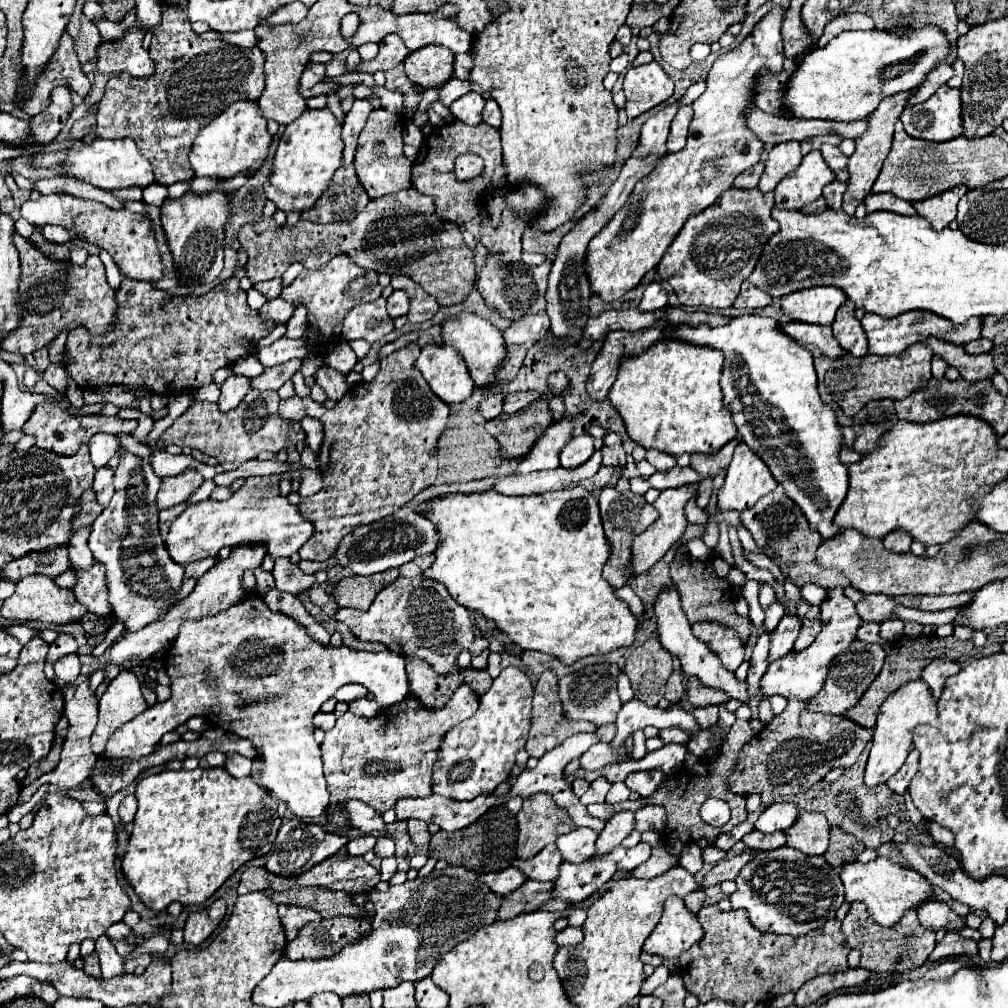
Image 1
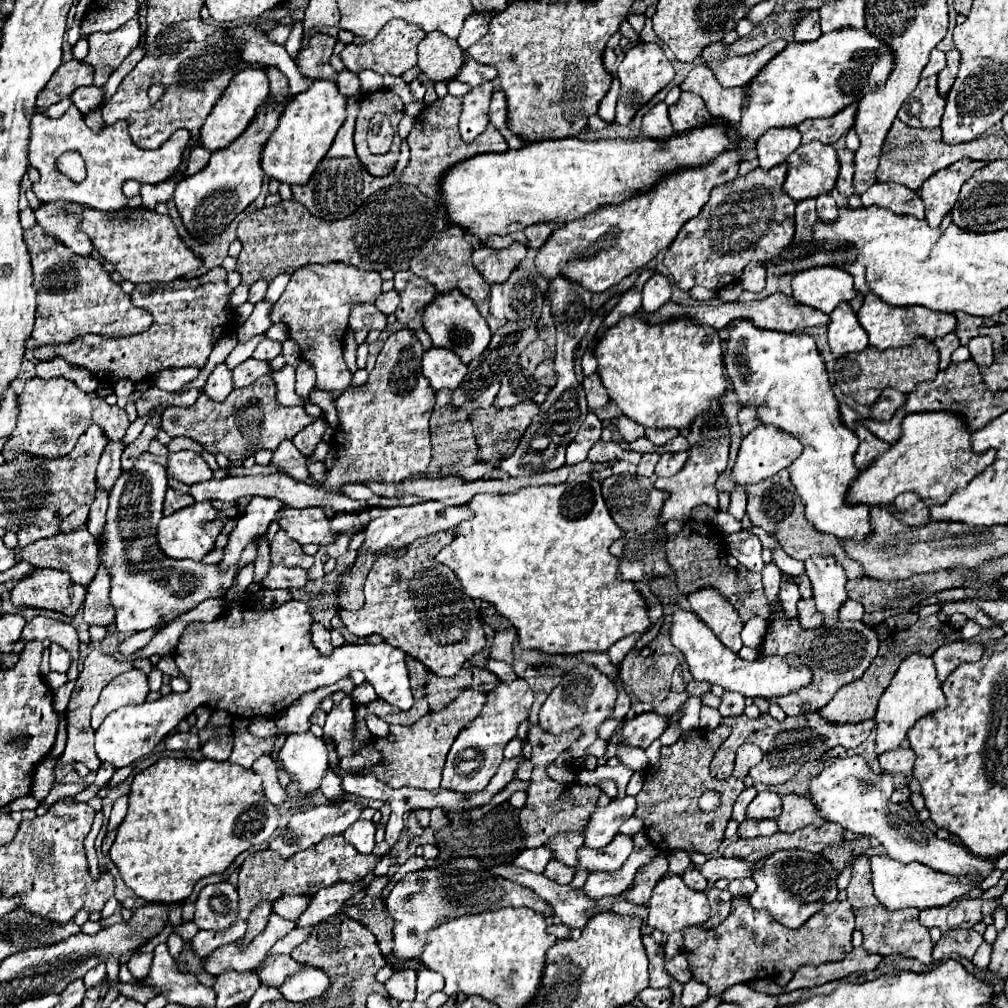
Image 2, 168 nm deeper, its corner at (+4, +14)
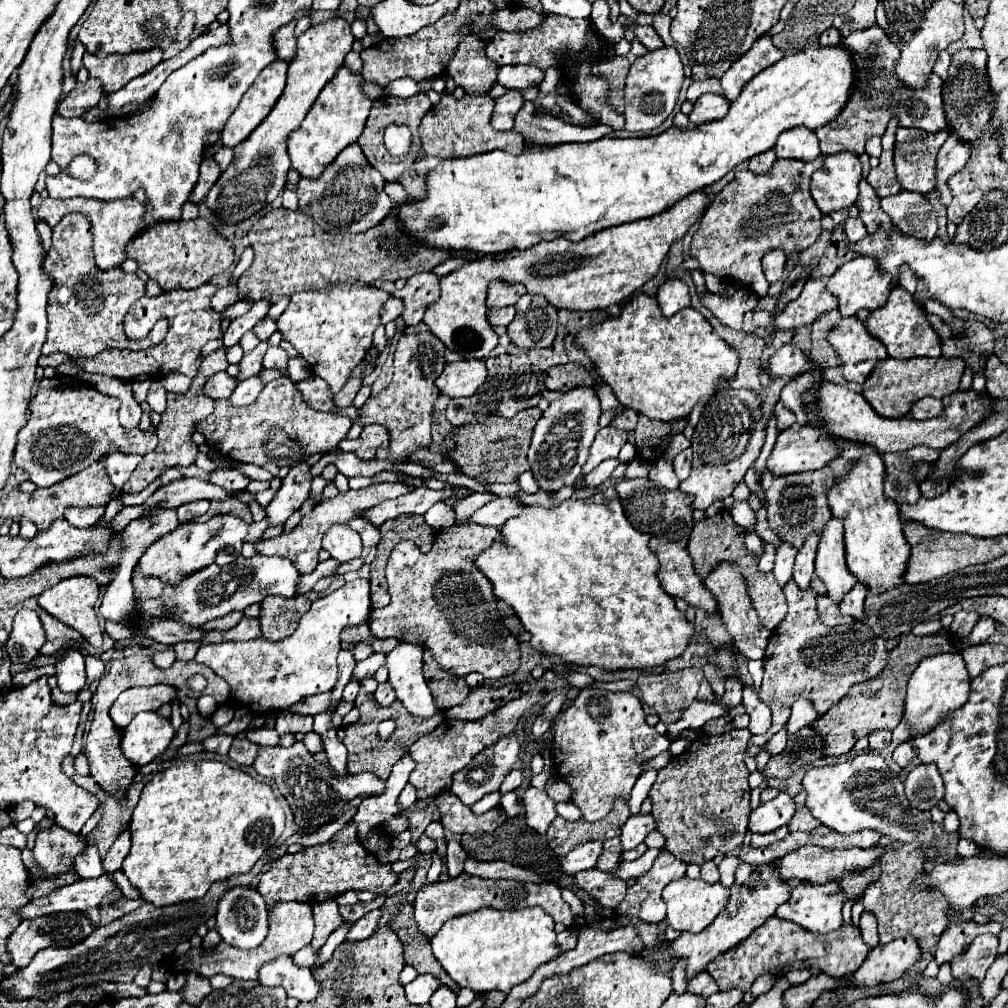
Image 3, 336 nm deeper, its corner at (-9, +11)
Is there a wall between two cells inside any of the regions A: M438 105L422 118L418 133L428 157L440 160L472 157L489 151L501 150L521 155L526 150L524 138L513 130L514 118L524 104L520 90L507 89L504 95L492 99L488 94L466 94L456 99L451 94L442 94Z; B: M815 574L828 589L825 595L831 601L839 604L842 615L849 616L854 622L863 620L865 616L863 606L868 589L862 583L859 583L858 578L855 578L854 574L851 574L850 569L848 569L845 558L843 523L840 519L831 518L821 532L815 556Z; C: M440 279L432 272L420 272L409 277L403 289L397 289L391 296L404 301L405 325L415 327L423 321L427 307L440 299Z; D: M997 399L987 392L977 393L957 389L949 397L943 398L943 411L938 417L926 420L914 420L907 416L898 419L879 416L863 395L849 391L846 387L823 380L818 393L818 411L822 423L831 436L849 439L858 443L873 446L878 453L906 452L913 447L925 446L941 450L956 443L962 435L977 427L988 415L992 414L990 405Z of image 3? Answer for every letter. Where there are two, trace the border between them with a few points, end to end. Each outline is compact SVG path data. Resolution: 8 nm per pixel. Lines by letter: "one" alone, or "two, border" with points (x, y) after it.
A: two, border (495, 99), (489, 124), (495, 130), (512, 130)
B: two, border (858, 583), (844, 595), (839, 604)
C: one
D: one

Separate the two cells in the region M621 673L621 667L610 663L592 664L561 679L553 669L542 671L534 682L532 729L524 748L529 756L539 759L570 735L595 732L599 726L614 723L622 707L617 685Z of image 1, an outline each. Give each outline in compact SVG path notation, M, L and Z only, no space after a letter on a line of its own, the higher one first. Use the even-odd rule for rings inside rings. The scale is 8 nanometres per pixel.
M597 663L562 676L558 685L565 716L571 721L593 722L597 727L614 723L622 707L617 685L617 679L621 673L622 669L617 664Z
M545 669L542 674L536 677L534 682L534 695L532 698L532 729L529 731L528 742L526 742L525 750L529 756L541 758L554 746L562 744L568 736L579 732L595 732L597 726L593 722L573 720L571 721L563 711L559 696L559 677L553 669Z

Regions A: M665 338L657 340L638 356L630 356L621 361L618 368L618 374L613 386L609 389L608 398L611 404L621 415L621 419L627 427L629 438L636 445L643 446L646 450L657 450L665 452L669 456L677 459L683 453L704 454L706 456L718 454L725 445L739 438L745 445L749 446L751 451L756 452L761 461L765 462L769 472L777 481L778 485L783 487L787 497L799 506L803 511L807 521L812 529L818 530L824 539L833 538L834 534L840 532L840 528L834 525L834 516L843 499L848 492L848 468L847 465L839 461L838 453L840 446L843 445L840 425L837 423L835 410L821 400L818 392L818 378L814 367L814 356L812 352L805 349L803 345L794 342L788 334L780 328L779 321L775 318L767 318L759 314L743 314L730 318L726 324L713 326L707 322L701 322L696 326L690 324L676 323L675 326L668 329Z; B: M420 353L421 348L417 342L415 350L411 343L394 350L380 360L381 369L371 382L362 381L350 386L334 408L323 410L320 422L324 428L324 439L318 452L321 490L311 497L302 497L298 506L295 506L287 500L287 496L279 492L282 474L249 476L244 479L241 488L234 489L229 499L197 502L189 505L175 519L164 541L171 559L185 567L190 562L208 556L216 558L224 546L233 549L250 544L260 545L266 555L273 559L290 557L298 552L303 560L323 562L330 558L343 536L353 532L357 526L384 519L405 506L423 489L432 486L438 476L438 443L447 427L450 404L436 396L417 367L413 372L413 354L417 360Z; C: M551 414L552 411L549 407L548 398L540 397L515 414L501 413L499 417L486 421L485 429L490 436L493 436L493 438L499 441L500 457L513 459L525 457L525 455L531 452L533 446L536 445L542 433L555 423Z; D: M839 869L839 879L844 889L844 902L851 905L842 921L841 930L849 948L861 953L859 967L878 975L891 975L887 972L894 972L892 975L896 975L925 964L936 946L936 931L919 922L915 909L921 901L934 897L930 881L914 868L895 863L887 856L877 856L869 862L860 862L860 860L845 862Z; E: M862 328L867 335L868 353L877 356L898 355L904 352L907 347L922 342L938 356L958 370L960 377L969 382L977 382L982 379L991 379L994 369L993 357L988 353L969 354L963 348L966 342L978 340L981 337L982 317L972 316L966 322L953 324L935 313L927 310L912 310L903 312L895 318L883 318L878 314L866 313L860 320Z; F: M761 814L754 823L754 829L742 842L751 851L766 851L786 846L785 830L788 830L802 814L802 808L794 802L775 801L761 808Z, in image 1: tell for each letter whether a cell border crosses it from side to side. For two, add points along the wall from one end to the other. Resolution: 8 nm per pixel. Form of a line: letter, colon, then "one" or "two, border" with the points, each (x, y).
A: two, border (666, 337), (712, 347), (722, 354), (721, 401), (731, 415), (738, 437)
B: two, border (297, 506), (298, 512), (312, 525), (313, 530), (298, 551)
C: one
D: two, border (851, 905), (860, 901), (867, 915), (883, 926), (892, 925), (908, 908), (914, 910)
E: two, border (922, 341), (928, 335), (935, 335), (962, 345)
F: two, border (753, 829), (763, 833), (770, 833), (775, 830), (783, 831)

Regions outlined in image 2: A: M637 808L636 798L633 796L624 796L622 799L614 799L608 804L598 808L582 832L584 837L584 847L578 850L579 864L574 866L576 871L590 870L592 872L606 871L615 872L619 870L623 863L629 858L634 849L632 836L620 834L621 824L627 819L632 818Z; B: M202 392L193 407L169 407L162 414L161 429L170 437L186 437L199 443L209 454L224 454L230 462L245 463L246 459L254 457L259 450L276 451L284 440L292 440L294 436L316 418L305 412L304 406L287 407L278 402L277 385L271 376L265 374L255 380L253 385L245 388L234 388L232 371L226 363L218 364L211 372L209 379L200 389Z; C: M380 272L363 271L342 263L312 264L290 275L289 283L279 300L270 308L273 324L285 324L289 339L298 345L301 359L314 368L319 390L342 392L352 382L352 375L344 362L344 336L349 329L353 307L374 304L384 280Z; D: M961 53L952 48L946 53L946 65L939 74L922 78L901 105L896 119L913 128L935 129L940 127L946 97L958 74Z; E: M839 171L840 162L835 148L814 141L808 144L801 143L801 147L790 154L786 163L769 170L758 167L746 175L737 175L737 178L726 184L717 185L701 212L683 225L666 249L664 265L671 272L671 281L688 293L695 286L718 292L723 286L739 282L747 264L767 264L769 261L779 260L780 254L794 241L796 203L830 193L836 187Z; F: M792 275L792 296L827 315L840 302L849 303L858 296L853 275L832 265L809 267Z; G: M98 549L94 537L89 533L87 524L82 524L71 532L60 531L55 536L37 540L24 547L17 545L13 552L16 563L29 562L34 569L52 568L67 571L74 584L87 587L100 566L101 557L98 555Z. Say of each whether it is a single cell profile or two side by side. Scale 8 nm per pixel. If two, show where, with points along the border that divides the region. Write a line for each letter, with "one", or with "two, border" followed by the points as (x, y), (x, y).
A: two, border (619, 833), (603, 847), (584, 847)
B: two, border (234, 389), (219, 401), (202, 393)
C: one
D: two, border (936, 74), (937, 92), (945, 98)
E: two, border (785, 163), (788, 165), (788, 169), (782, 187), (796, 202)
F: one
G: one

